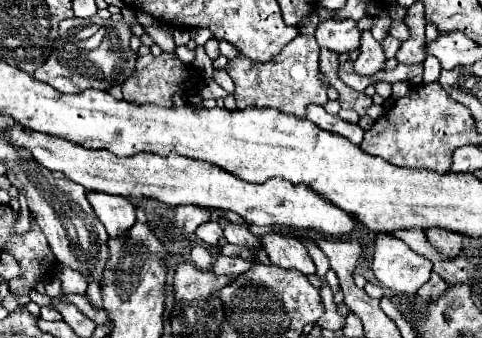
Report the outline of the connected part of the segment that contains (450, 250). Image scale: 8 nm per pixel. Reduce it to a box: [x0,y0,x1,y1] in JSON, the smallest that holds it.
[426,230,464,258]

